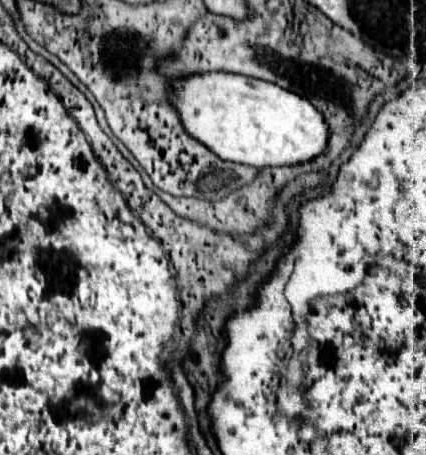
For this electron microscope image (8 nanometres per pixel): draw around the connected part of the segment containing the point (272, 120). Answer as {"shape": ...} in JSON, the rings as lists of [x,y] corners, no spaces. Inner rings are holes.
{"shape":[[[197,74],[173,84],[173,106],[185,130],[217,156],[255,168],[297,166],[329,148],[329,126],[307,100],[277,84],[239,74]]]}

